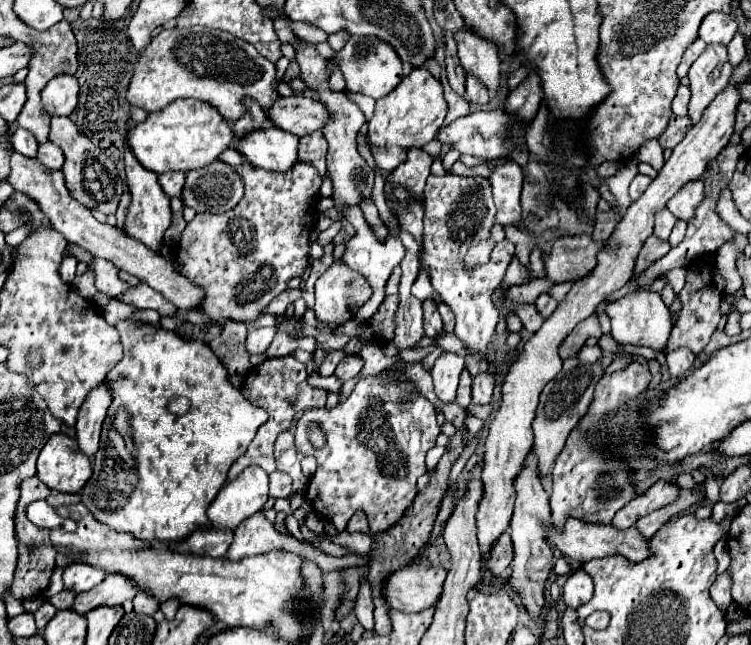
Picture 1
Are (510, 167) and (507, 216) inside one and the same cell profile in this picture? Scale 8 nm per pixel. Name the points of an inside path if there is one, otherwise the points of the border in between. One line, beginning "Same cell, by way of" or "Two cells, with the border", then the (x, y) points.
Same cell, by way of (511, 192)

